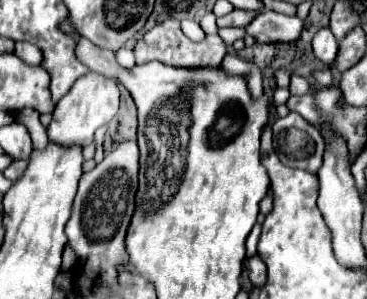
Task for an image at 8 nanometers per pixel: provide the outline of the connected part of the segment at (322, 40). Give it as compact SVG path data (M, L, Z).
M321 28L315 34L313 52L325 64L331 64L335 60L335 56L337 56L337 40L335 40L335 36L333 36L333 32L329 28Z

